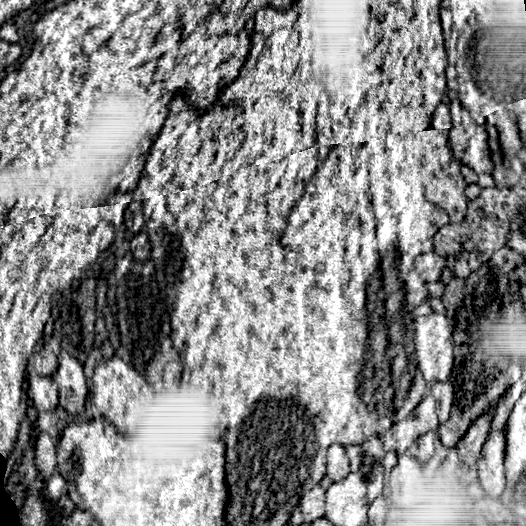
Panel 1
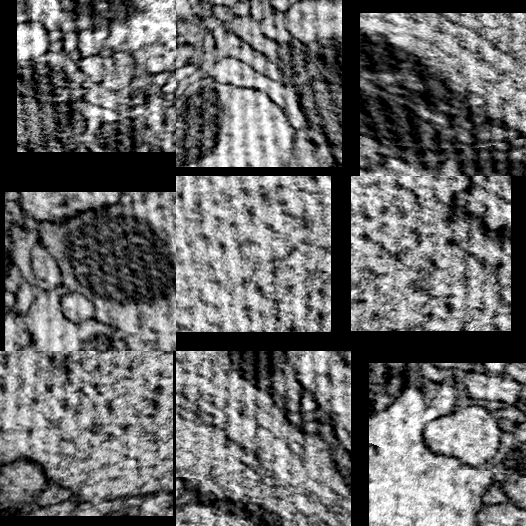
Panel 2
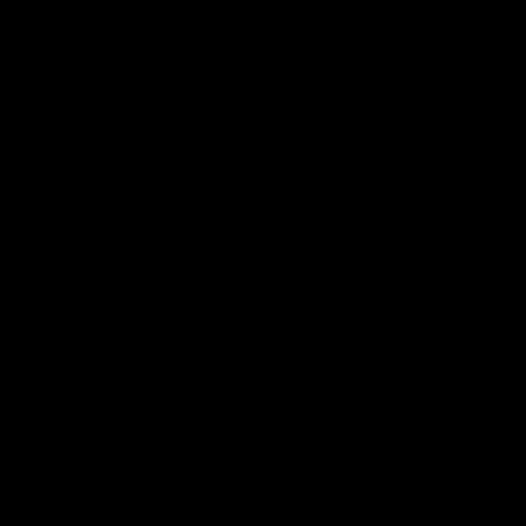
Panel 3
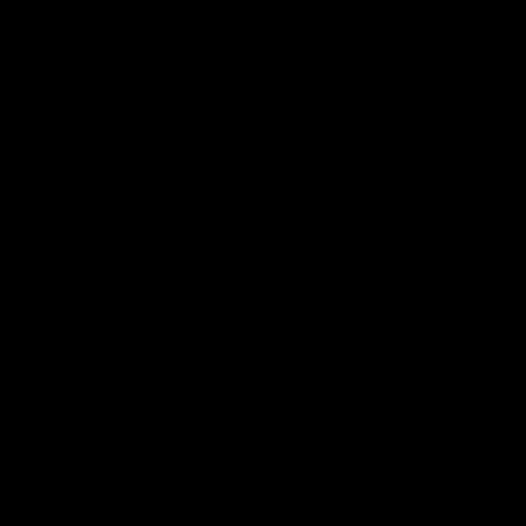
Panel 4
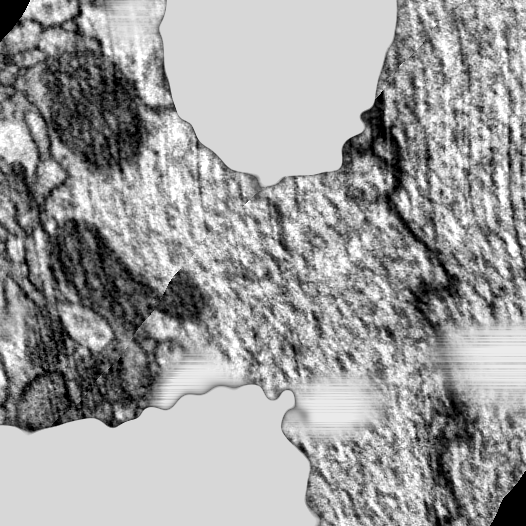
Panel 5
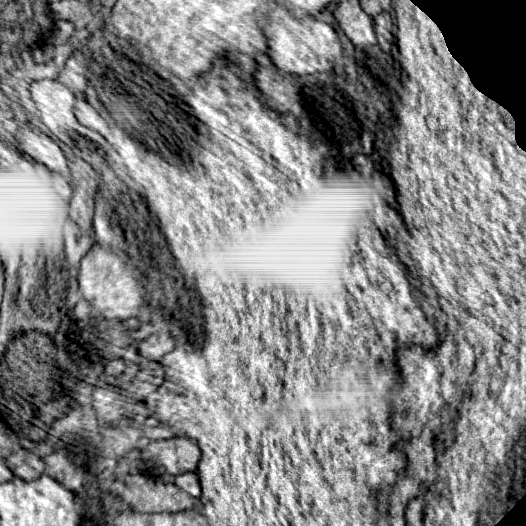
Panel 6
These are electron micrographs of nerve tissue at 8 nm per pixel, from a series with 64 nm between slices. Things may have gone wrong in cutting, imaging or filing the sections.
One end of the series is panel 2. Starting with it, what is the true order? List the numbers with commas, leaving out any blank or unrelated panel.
2, 6, 1, 5

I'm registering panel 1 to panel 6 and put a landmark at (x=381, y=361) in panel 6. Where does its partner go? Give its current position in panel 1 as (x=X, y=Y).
(x=223, y=106)

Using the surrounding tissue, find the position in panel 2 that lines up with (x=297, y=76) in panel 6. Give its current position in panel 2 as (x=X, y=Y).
(x=492, y=458)

